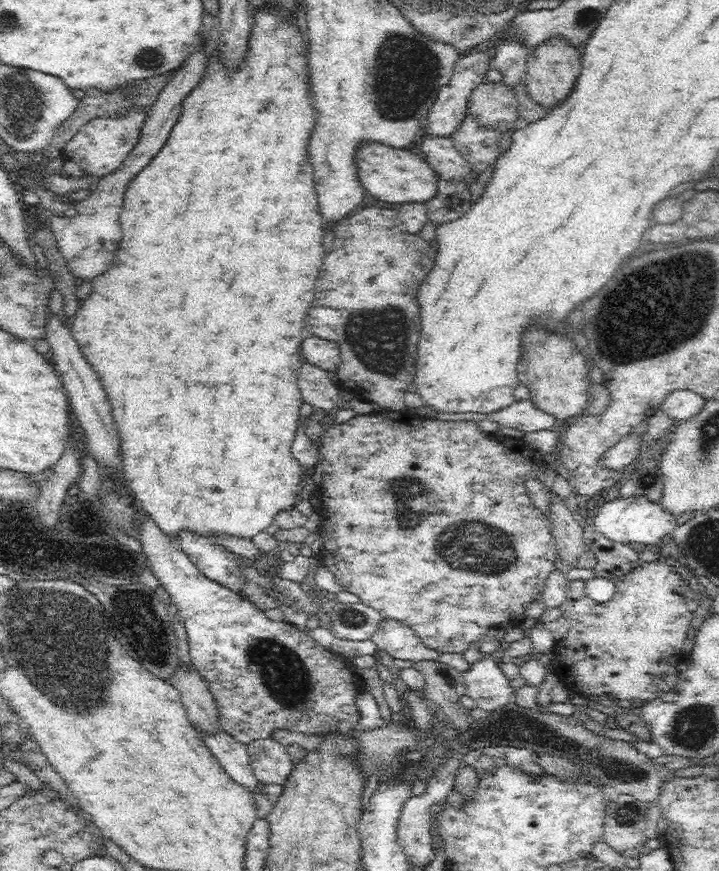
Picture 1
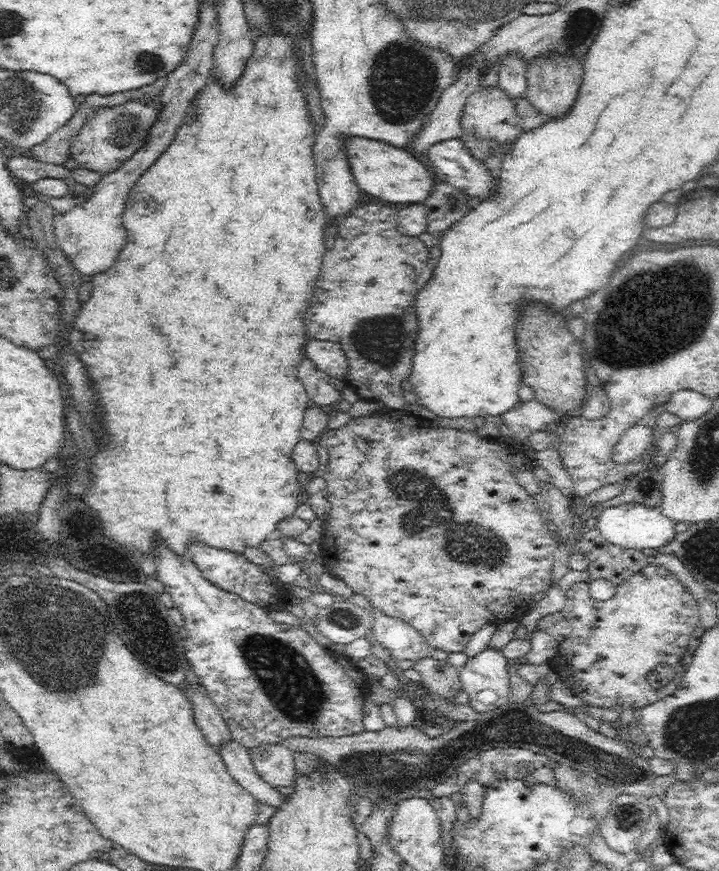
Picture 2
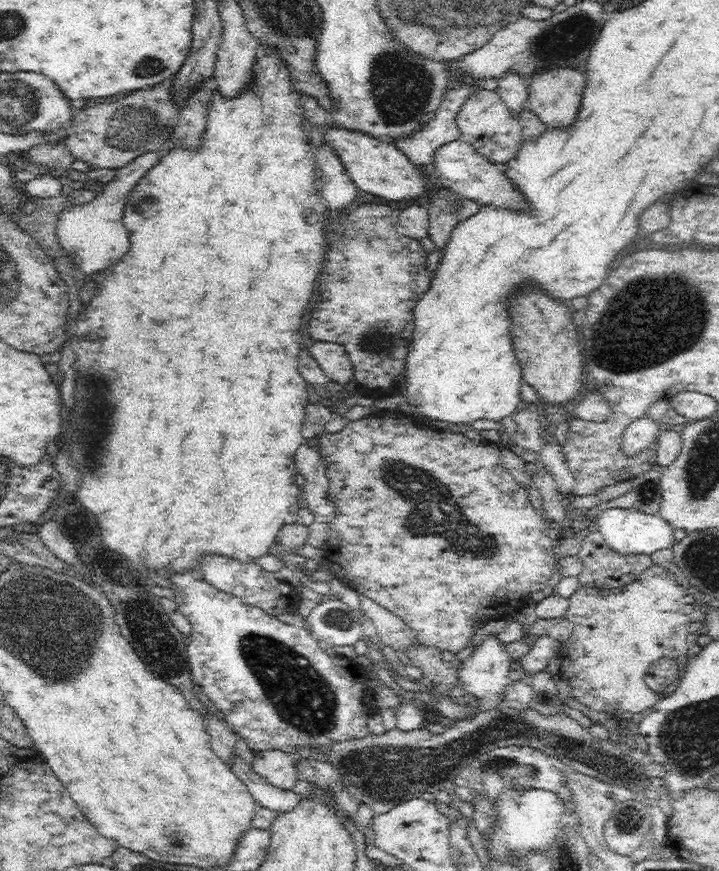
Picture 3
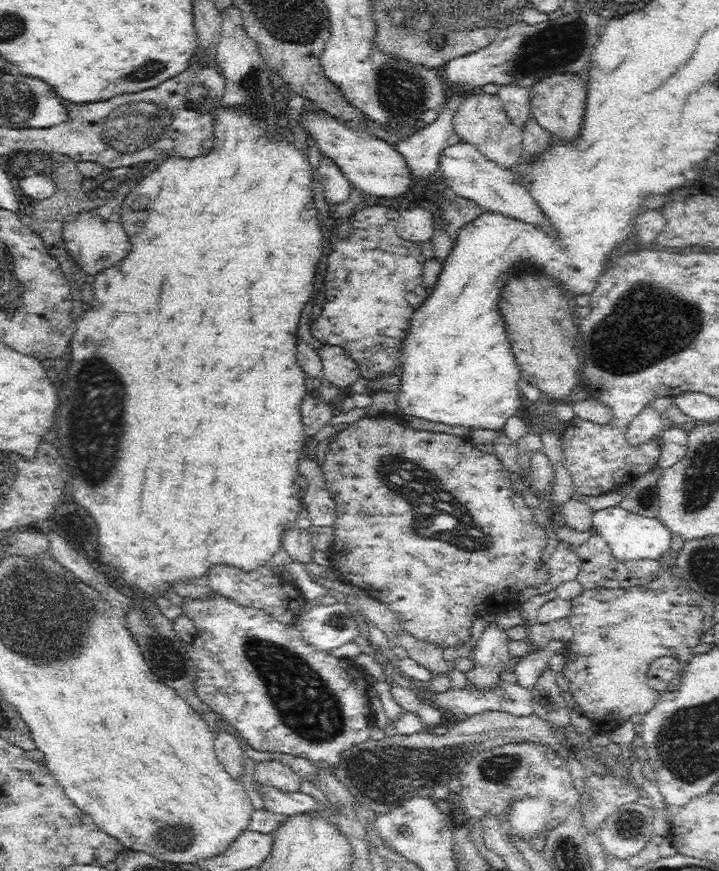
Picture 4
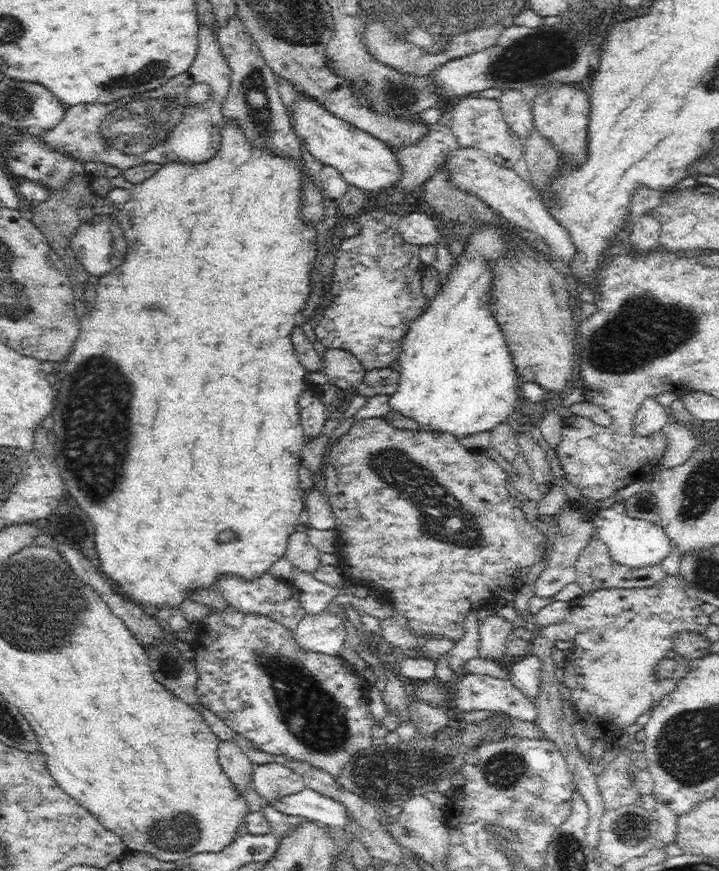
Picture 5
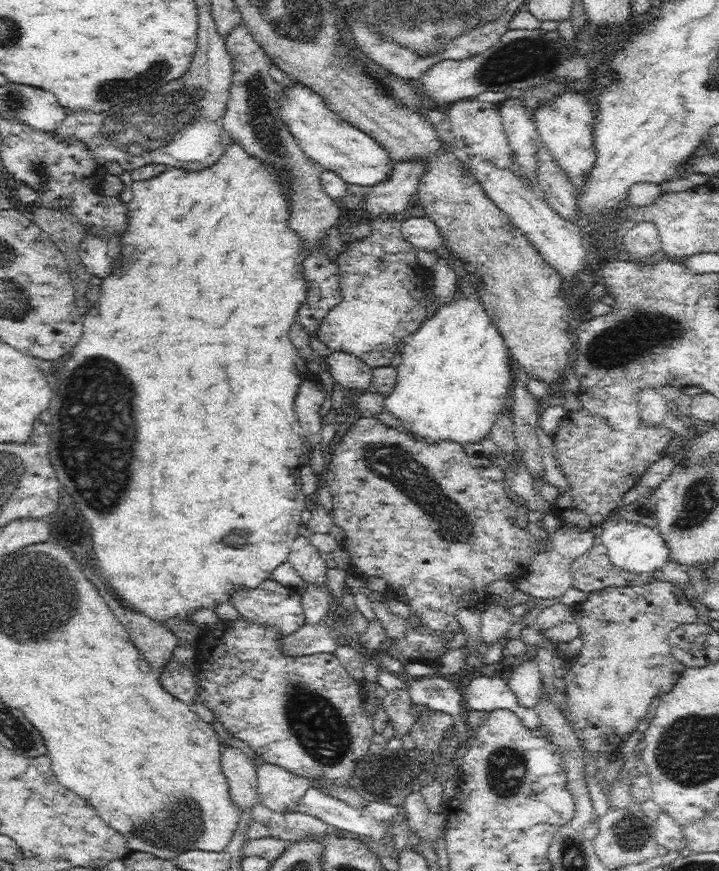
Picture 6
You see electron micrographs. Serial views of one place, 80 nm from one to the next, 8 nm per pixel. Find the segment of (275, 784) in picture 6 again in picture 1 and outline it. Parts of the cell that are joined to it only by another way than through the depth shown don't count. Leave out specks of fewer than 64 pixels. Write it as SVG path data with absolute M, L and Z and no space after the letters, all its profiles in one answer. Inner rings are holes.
M268 736L254 738L247 746L250 770L263 784L281 784L292 768L292 760L286 754L285 745Z

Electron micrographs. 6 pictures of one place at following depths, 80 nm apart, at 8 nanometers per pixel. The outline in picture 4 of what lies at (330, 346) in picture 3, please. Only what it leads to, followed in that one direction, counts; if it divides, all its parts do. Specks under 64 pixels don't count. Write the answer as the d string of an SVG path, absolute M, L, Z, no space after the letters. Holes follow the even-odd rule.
M323 344L318 350L323 366L323 379L341 389L350 388L360 378L358 363L341 346Z

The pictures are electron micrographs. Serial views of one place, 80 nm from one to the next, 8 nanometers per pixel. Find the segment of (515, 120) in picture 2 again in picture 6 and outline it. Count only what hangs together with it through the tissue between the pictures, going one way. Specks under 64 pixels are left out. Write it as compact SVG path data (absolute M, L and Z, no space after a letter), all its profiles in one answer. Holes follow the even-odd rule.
M477 98L456 101L448 110L447 120L453 134L452 144L460 154L479 154L500 169L515 167L514 153L509 147L510 143L503 127L498 103L480 102Z

